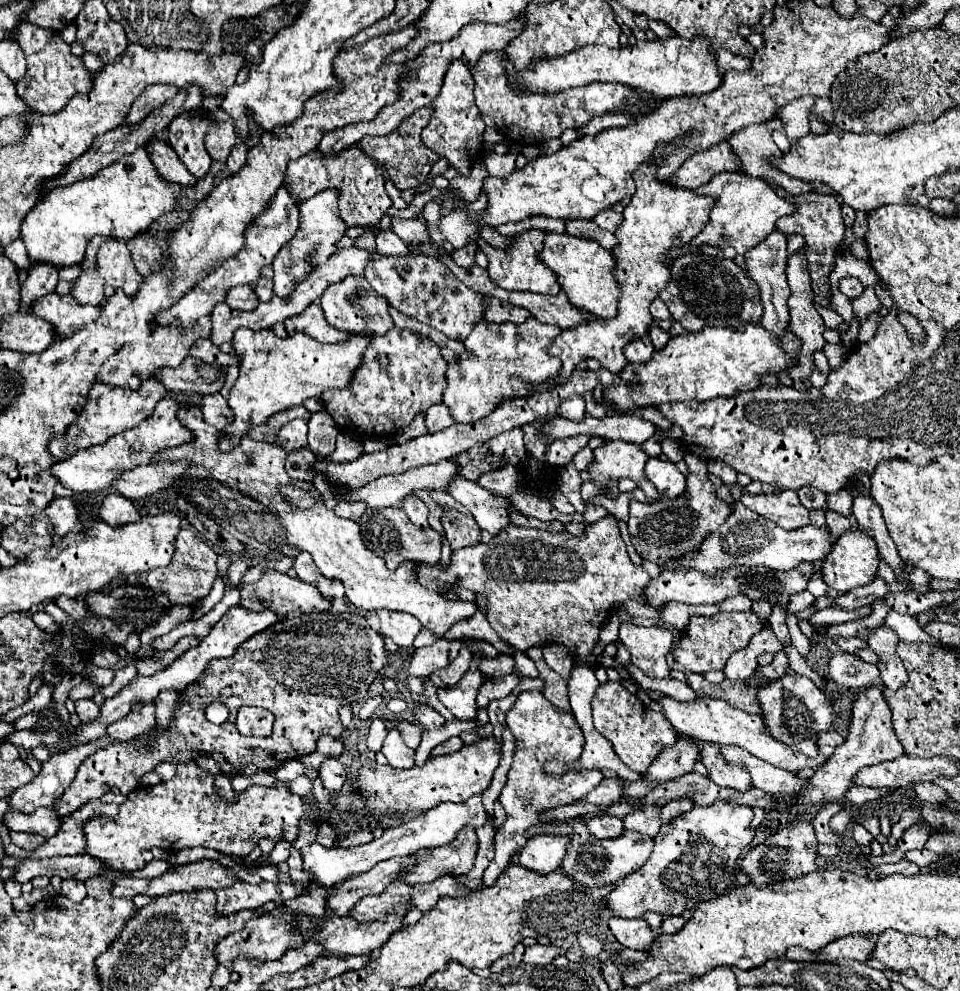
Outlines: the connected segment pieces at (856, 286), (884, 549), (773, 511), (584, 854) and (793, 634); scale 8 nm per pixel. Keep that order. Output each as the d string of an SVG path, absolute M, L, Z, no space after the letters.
M840 279L840 281L838 281L838 289L840 289L848 299L854 299L854 297L862 295L864 285L862 285L858 279Z
M858 495L854 497L854 505L852 505L852 515L856 517L860 529L866 529L868 535L872 535L872 539L878 545L880 555L892 565L892 569L896 571L898 581L902 581L900 573L902 573L902 559L898 555L896 545L892 543L888 531L886 531L886 523L882 519L882 511L876 505L876 501L870 495Z
M742 486L741 501L756 513L778 523L782 529L798 529L808 523L808 509L794 491L784 491L780 495L752 495Z
M578 821L574 825L574 833L570 837L570 843L566 847L566 857L560 865L560 871L584 887L590 887L590 889L604 887L604 885L618 883L620 879L624 879L624 875L630 875L632 871L640 869L648 861L650 851L652 851L650 837L624 831L624 835L620 835L616 839L600 841L588 833L584 821Z
M790 617L786 619L786 623L788 623L788 629L790 629L790 639L792 639L792 645L796 645L796 649L798 649L798 651L802 651L802 655L806 655L806 653L808 653L808 639L800 633L798 623L794 623Z

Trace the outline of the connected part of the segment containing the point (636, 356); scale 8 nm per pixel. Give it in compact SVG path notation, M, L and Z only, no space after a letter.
M648 335L644 337L634 337L632 343L624 347L624 355L630 363L646 363L654 353L654 345Z

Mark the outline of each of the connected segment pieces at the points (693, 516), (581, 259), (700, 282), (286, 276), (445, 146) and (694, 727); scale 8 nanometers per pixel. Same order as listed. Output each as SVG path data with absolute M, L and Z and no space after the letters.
M684 455L684 461L688 465L688 475L686 475L686 491L676 497L676 499L660 499L654 503L640 503L640 501L630 501L630 519L628 519L628 533L632 539L632 545L636 549L636 553L650 563L656 563L662 569L670 569L670 571L684 571L682 565L682 557L700 551L702 541L710 535L716 533L718 527L730 517L732 513L732 503L722 501L716 493L714 493L714 483L708 479L710 471L708 471L708 463L696 455Z
M548 233L540 257L558 275L558 283L562 285L570 303L574 303L578 309L590 311L604 319L612 319L618 315L616 301L620 299L620 285L614 277L616 259L610 249L604 249L596 241L570 237L568 233Z
M702 245L698 253L686 253L680 259L674 259L672 281L674 283L668 283L668 287L662 289L662 301L672 319L688 331L698 331L704 325L736 327L762 317L760 287L734 263L734 259L722 257L720 247Z
M326 189L300 203L300 227L272 263L276 295L288 297L296 289L296 283L302 283L318 265L324 265L338 251L336 245L348 231L348 225L340 219L338 197L340 193L336 189Z
M460 59L452 63L452 67L446 71L444 85L440 89L440 95L432 101L434 115L430 123L422 131L422 143L436 151L440 157L446 157L452 167L460 169L462 177L470 175L470 167L478 161L482 161L484 149L482 149L482 133L484 133L484 121L480 119L480 111L474 103L474 77L468 67Z
M664 697L662 701L662 707L664 707L664 715L668 717L668 721L674 725L674 729L678 729L680 733L686 733L694 739L700 739L700 741L708 741L708 743L724 743L724 745L738 745L742 749L746 749L748 753L752 753L754 757L770 763L770 765L776 765L776 767L782 767L786 771L800 771L800 769L818 769L822 763L824 763L824 757L830 757L834 747L838 743L842 743L842 735L834 729L830 731L822 731L818 735L818 741L816 741L816 747L818 747L818 755L816 757L806 757L804 753L796 751L796 747L790 747L778 739L774 739L768 729L766 729L766 723L764 723L764 717L762 715L750 715L746 711L740 711L724 701L716 701L716 699L708 699L708 697L700 697L696 699L694 703L680 703L672 697Z

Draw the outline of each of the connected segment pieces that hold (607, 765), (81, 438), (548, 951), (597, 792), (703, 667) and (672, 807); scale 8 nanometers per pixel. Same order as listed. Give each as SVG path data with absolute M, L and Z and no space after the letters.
M608 513L604 519L588 525L582 537L508 525L500 535L492 537L490 543L454 551L446 571L438 565L422 565L418 579L432 589L460 585L474 593L484 593L488 597L486 619L490 627L500 639L522 653L530 647L544 647L548 643L564 645L574 657L574 669L568 679L570 705L586 737L584 751L572 767L576 771L612 769L626 781L640 779L640 775L620 763L612 743L608 743L592 723L590 703L600 685L594 675L598 665L584 661L598 645L600 629L614 607L620 607L628 599L646 605L644 589L650 577L642 567L632 565L614 515Z
M148 379L140 385L140 389L128 389L128 387L114 387L114 385L102 385L102 383L96 383L92 387L92 391L88 393L88 403L86 407L82 409L80 413L80 419L78 419L78 435L74 435L74 425L68 427L66 431L66 437L64 439L58 439L58 441L52 441L52 449L48 447L48 451L52 451L52 457L56 459L66 459L70 457L74 451L80 451L80 449L88 449L92 445L100 445L104 441L108 441L112 435L118 435L122 431L128 431L132 427L136 427L138 423L146 421L156 403L166 395L166 387L164 383L160 383L158 379Z
M534 945L524 949L524 963L526 965L548 965L556 955L562 951L556 945Z
M604 779L594 791L590 791L588 795L584 795L582 799L576 799L576 803L592 803L592 805L608 805L614 803L616 799L622 797L622 789L620 783L616 779Z
M752 611L718 613L712 617L690 617L690 623L684 629L682 641L680 641L674 657L682 667L686 667L690 671L698 671L698 673L706 673L712 669L724 669L728 657L734 651L744 649L760 629L762 629L762 623L758 621L758 617Z
M676 799L676 801L668 803L668 807L664 807L660 811L660 821L662 821L662 825L668 825L672 819L676 819L678 815L682 815L682 813L686 813L690 809L692 809L692 803L688 799Z

